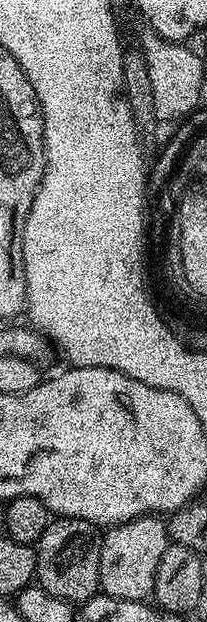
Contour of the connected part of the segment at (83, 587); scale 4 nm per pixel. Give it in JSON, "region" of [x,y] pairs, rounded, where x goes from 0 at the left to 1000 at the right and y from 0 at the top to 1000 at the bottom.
{"region":[[[333,830],[237,834],[217,855],[164,879],[174,884],[174,929],[169,937],[203,949],[237,952],[261,961],[324,965],[353,974],[382,974],[483,952],[483,870],[493,855],[459,842],[425,836],[382,836]]]}

